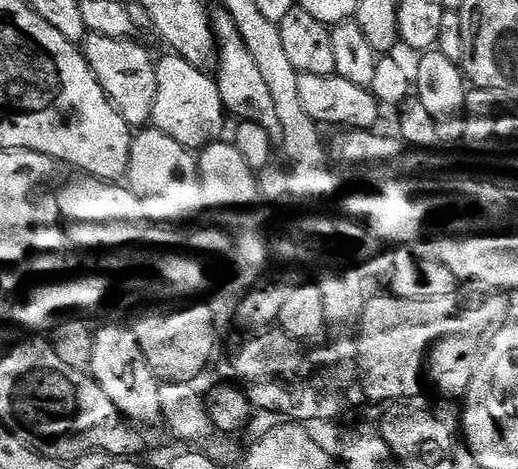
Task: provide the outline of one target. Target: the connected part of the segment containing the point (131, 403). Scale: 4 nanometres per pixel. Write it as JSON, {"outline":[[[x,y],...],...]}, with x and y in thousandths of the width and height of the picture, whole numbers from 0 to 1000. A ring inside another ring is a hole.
{"outline":[[[249,693],[197,695],[181,704],[181,742],[172,795],[189,812],[193,827],[201,827],[208,853],[216,853],[216,861],[224,861],[228,876],[253,902],[282,910],[295,900],[313,900],[309,808],[284,776],[278,751]]]}

